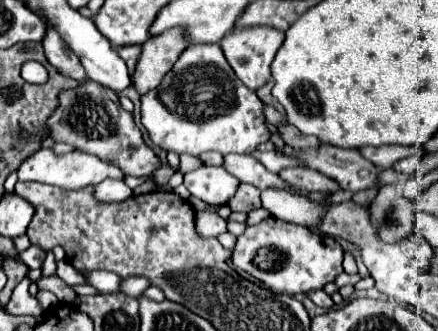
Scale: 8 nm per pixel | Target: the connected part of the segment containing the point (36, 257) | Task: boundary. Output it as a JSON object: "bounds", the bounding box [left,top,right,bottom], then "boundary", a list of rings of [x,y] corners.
{"bounds":[20,245,46,269],"boundary":[[[30,245],[26,251],[20,253],[20,259],[24,261],[24,265],[28,265],[30,269],[40,269],[44,259],[46,259],[46,251],[36,247],[36,245]]]}

